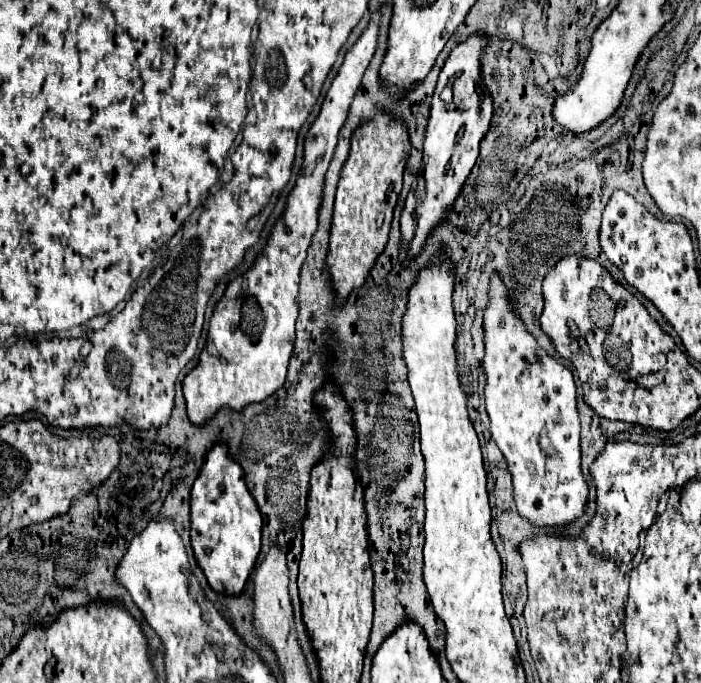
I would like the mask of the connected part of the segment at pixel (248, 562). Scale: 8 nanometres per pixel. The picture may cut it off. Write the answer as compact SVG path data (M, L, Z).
M215 443L205 457L199 477L191 489L191 545L197 559L197 565L203 569L207 583L213 591L221 595L239 595L243 593L261 549L261 513L255 499L243 483L243 469L227 455L227 447Z

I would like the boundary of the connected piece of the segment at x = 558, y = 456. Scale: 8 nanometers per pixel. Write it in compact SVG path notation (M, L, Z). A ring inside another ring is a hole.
M497 275L491 279L491 303L485 309L485 401L491 419L491 437L501 449L507 471L513 481L513 497L519 515L539 527L565 527L585 513L589 501L589 485L581 473L579 449L579 413L575 381L569 369L551 359L513 313L509 293Z

